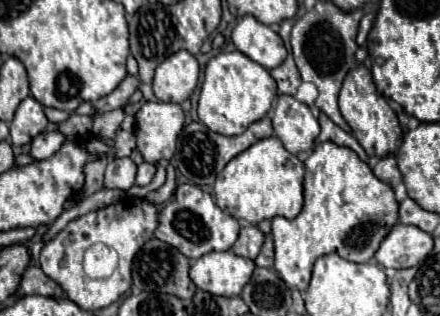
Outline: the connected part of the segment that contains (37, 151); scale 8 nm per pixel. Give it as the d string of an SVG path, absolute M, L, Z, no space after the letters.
M45 131L31 141L31 157L35 161L45 161L59 151L63 141L65 137L59 131Z

